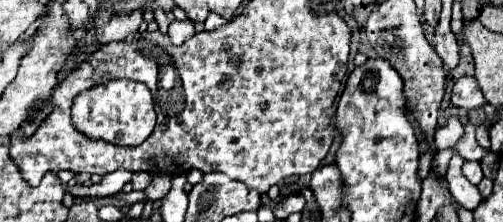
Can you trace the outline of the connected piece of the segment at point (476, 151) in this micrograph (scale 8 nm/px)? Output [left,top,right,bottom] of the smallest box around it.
[455,123,487,161]

